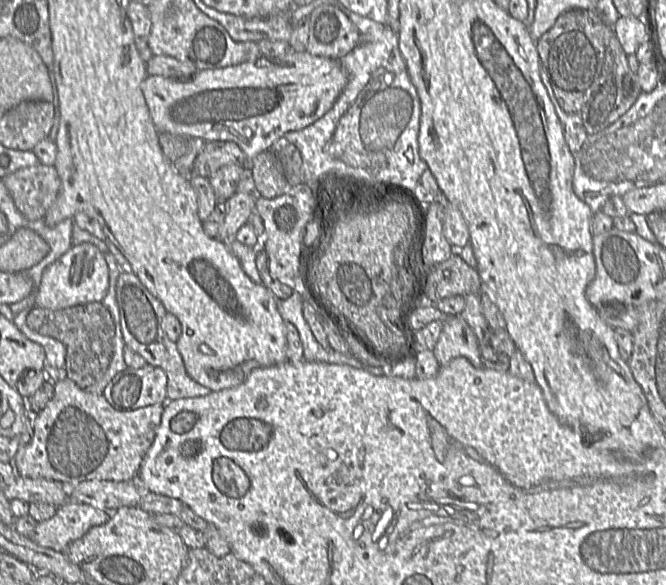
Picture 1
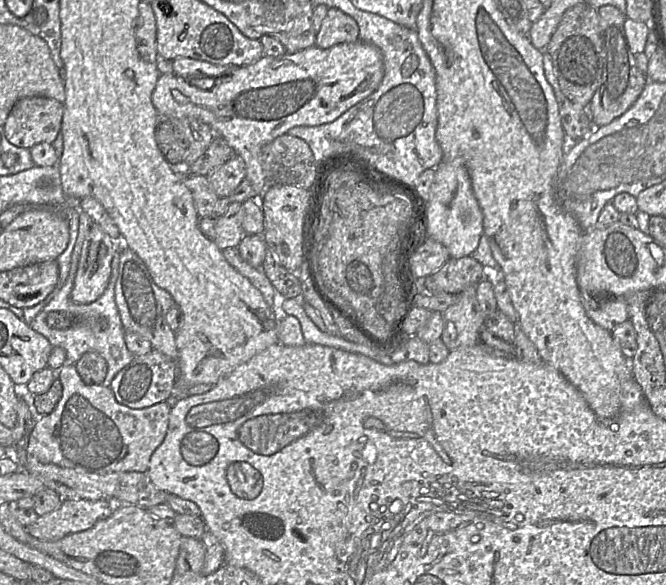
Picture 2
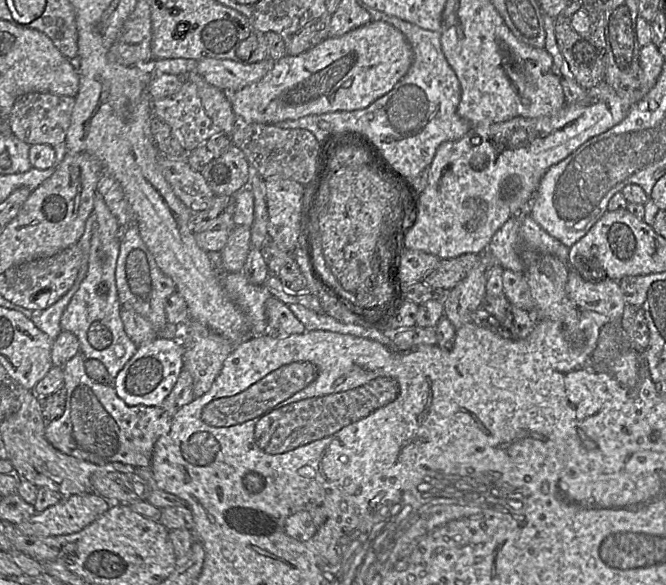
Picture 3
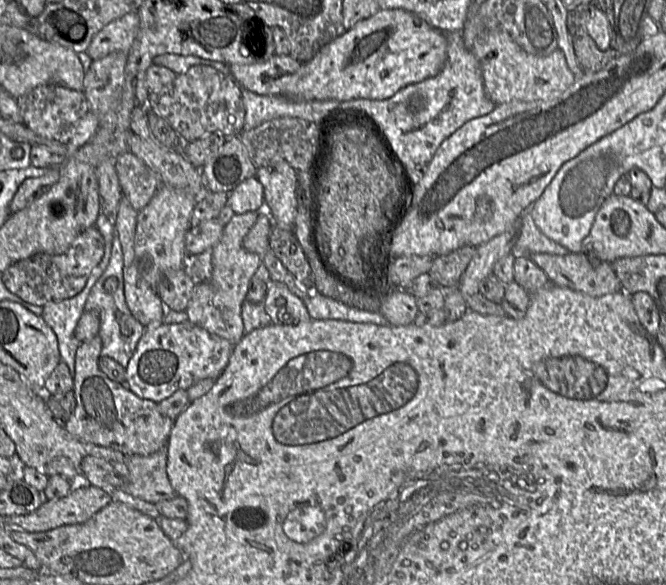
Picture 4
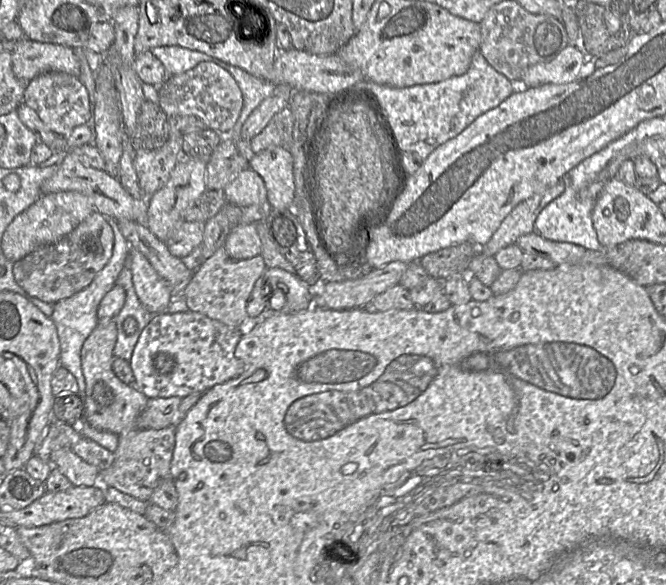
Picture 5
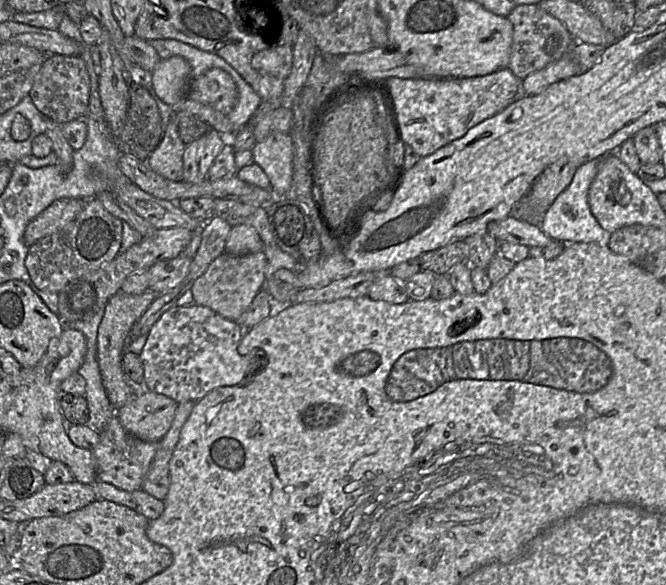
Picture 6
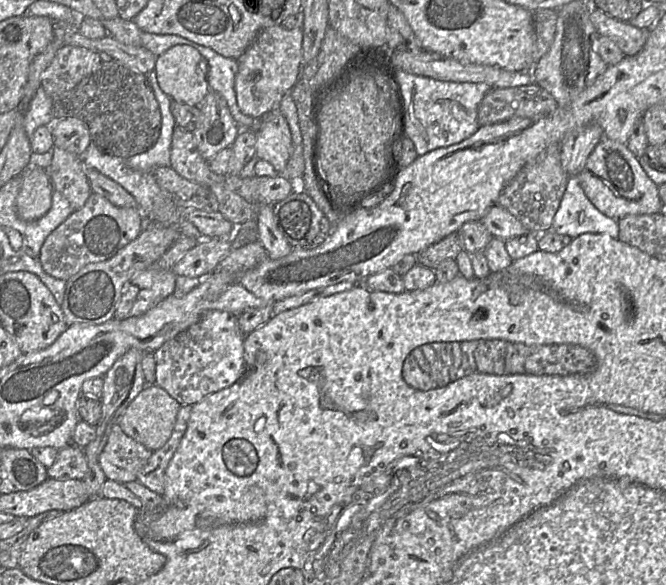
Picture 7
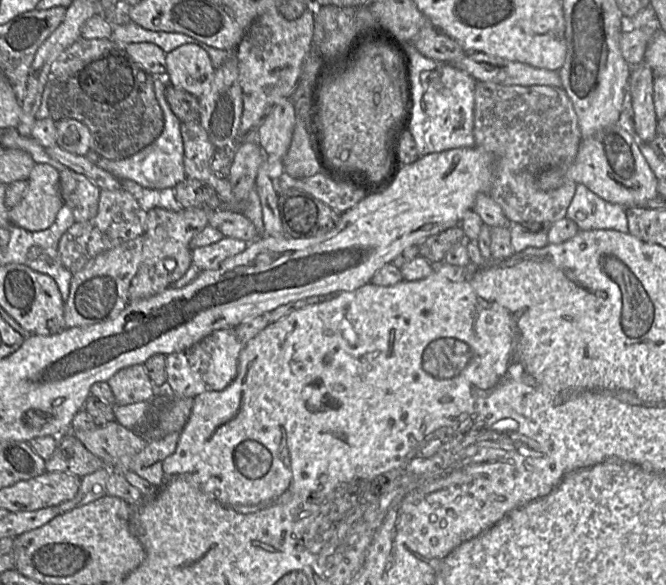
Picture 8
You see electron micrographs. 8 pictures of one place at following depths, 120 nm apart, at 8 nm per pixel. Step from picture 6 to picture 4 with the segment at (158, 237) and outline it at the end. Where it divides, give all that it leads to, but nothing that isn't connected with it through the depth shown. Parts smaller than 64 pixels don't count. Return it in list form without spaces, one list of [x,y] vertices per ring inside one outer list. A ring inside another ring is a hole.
[[[217,218],[205,220],[196,226],[190,226],[185,236],[187,257],[195,257],[208,248],[213,248],[221,239],[224,231]]]

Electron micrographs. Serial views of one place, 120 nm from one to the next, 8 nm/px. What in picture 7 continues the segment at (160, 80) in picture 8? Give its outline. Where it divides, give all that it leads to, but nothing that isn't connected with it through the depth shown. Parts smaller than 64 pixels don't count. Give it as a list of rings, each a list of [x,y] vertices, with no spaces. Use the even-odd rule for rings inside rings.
[[[154,70],[146,75],[161,113],[160,134],[154,145],[147,151],[123,159],[135,170],[151,172],[157,167],[169,166],[172,134],[176,123],[171,111],[172,100],[159,87]]]

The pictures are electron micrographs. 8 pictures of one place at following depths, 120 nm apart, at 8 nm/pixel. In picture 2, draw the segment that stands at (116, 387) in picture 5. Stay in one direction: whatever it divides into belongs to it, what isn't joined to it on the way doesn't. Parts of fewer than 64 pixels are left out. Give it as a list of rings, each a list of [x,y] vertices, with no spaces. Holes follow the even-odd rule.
[[[65,363],[57,371],[57,379],[63,386],[62,397],[53,412],[36,419],[27,437],[28,453],[42,463],[97,474],[146,473],[153,452],[163,442],[167,433],[171,402],[163,401],[141,409],[130,408],[117,401],[110,386],[86,384],[73,363]]]

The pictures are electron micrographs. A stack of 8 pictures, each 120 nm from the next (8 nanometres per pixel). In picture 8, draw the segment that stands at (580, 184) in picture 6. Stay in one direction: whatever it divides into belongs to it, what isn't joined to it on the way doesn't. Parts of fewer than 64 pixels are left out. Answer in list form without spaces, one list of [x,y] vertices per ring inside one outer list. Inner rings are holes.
[[[579,183],[565,217],[573,220],[582,231],[611,229],[628,232],[626,208],[603,200]]]

